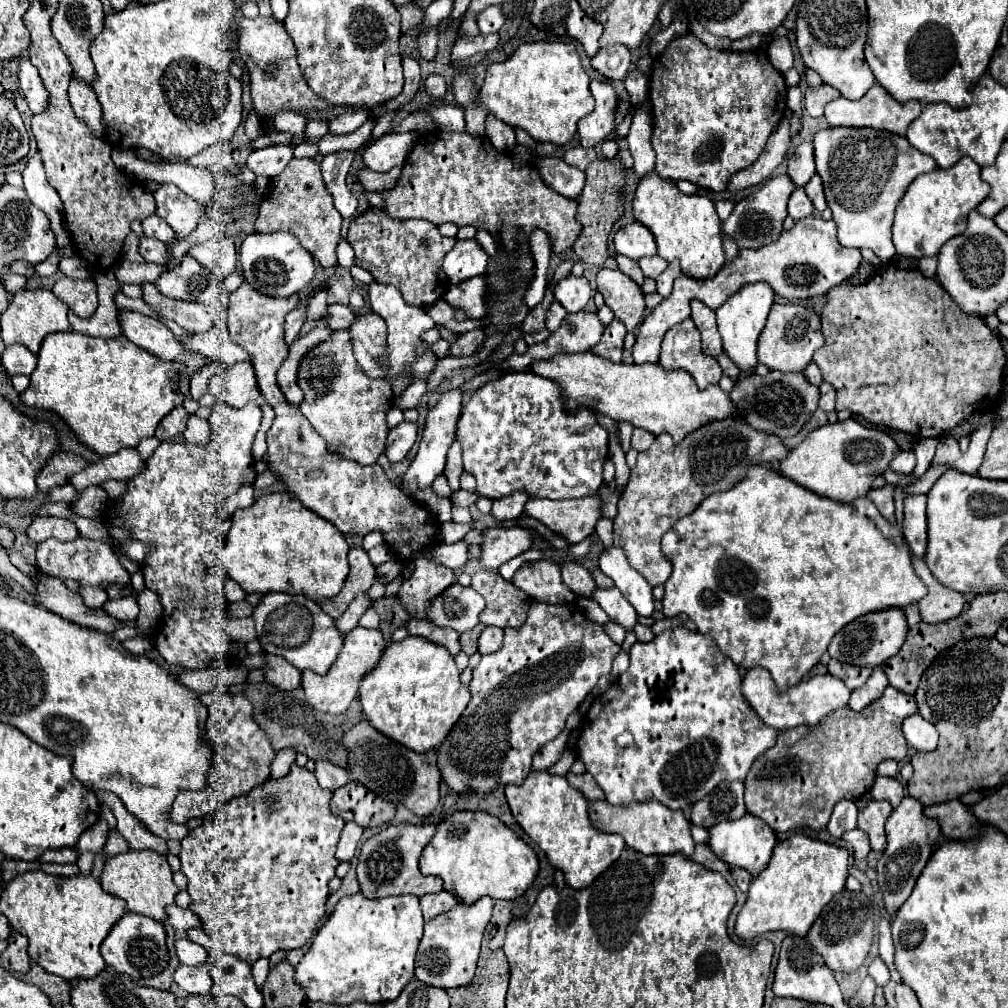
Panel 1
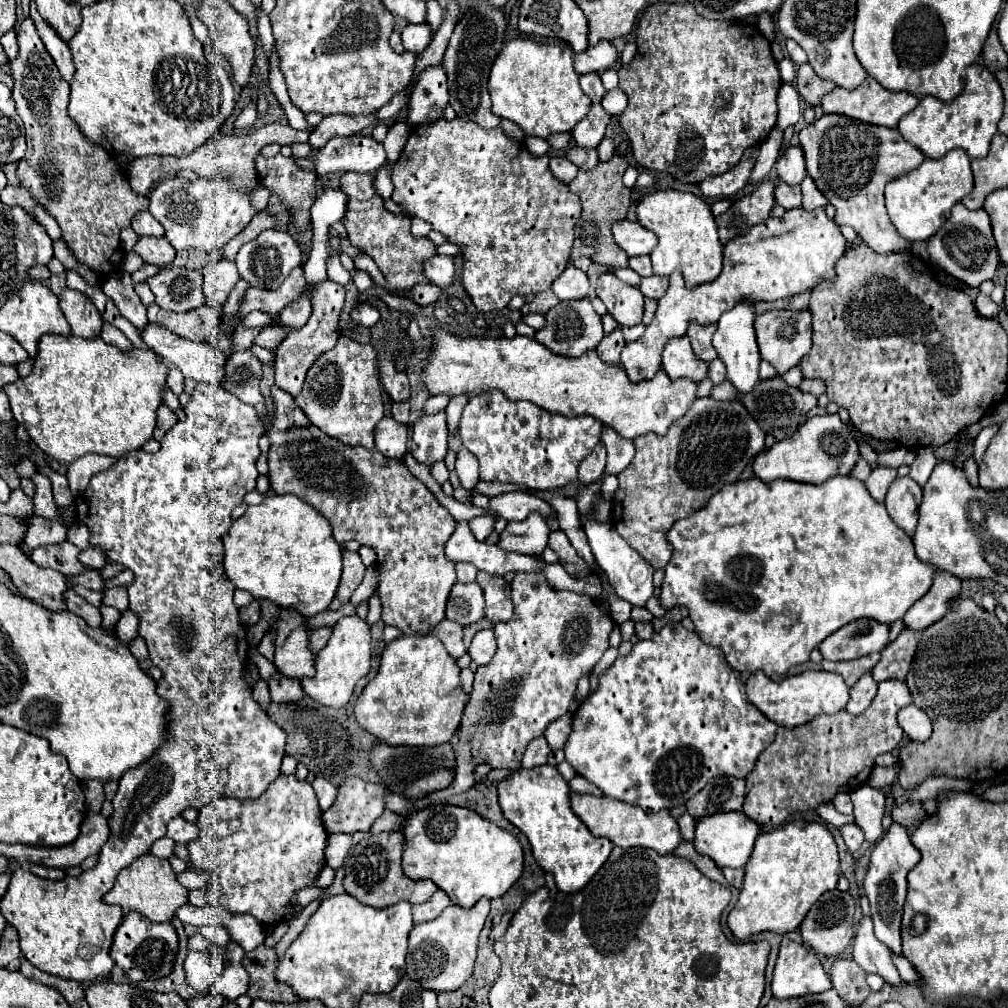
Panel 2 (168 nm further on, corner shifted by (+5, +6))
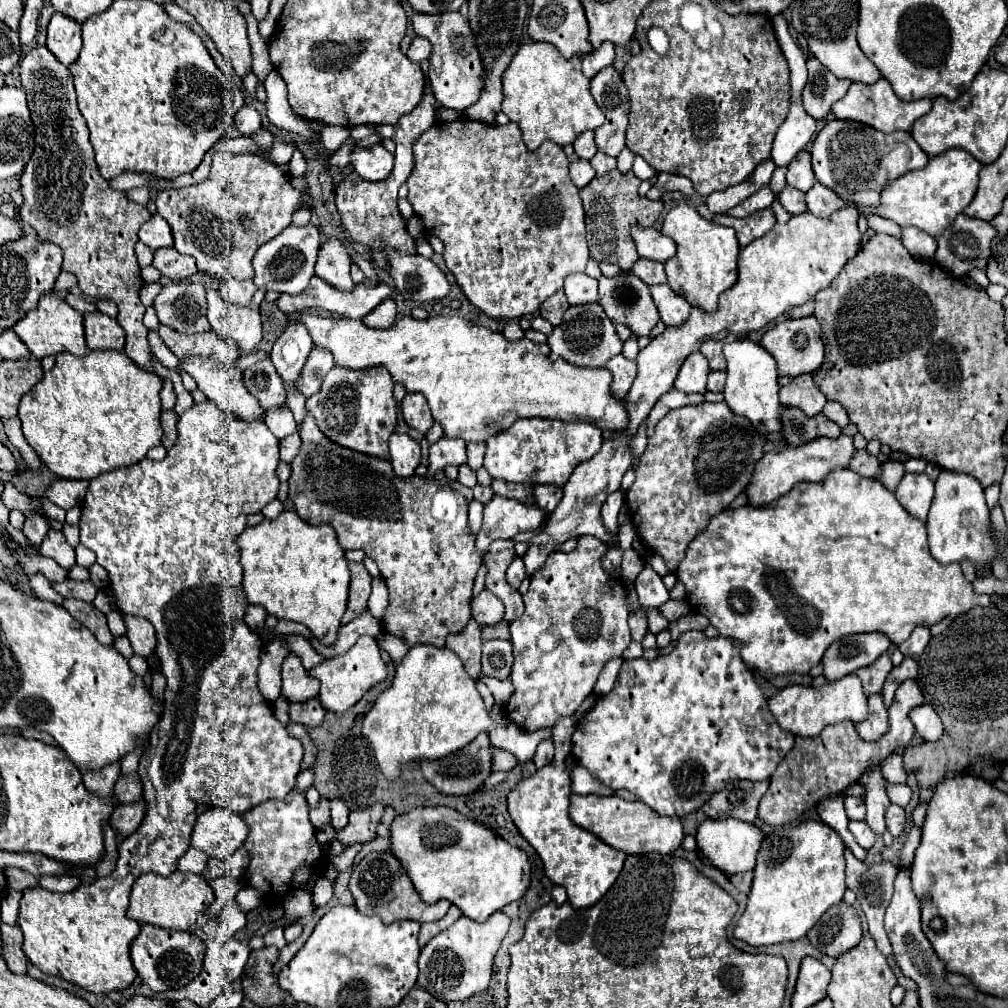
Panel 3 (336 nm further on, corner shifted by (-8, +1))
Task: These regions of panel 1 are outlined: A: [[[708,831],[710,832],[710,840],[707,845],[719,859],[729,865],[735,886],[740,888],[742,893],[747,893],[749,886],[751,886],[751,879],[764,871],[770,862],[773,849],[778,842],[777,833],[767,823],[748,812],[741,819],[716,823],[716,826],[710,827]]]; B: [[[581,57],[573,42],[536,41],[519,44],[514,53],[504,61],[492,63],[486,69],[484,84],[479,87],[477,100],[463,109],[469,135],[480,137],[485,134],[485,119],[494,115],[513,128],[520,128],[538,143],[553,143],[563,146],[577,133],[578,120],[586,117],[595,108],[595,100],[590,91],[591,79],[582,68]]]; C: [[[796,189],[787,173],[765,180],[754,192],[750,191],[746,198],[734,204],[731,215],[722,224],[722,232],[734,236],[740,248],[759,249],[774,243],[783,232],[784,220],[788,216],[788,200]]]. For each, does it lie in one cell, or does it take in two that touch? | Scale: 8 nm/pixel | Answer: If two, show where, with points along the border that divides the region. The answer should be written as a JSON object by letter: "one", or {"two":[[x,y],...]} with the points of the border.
{"A":{"two":[[731,868],[741,866],[752,878]]},"B":"one","C":"one"}

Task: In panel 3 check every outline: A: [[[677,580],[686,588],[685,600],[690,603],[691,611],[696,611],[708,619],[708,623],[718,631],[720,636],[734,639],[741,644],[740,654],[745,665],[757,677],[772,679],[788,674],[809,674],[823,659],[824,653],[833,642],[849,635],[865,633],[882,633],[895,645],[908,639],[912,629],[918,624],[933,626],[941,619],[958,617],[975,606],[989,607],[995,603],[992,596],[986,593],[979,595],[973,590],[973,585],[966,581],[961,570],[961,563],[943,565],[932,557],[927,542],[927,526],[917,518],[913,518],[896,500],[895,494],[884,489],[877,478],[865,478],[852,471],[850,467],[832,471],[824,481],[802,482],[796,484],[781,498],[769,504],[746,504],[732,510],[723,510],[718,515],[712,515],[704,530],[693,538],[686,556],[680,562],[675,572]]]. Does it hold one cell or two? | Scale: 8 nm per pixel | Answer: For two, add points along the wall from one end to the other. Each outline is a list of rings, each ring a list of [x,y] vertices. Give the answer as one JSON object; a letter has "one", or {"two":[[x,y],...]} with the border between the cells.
{"A":"one"}

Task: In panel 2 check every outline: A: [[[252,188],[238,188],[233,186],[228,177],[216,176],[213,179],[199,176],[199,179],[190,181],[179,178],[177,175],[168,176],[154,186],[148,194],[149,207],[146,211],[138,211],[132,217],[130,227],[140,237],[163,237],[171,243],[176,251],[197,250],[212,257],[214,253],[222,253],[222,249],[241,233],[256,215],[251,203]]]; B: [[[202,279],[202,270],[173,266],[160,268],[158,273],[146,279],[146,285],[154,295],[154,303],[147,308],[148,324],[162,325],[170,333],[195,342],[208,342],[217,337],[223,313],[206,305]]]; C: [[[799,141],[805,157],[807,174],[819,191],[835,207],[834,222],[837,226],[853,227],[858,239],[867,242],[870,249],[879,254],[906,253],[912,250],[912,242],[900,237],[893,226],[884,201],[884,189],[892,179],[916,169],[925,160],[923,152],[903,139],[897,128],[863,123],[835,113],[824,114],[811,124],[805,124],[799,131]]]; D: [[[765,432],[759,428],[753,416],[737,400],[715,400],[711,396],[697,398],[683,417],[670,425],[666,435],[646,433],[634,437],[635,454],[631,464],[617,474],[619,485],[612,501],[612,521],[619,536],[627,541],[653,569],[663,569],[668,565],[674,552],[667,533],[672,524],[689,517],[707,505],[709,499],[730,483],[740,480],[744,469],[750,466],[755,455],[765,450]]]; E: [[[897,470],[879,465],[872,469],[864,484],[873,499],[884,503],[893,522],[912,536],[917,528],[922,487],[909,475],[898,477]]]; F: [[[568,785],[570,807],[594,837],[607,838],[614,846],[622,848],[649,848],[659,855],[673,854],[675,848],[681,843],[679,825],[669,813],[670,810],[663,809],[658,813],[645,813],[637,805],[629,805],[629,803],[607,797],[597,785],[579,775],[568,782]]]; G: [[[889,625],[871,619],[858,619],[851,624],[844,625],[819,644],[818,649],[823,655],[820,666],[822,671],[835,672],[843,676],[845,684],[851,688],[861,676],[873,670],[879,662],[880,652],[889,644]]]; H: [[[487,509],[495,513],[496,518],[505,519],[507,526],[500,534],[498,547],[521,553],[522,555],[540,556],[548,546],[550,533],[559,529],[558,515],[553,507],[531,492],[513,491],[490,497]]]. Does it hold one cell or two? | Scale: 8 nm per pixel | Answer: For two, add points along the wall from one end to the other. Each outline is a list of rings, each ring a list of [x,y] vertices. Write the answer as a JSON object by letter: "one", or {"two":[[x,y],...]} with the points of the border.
{"A":{"two":[[147,210],[162,225],[164,235]]},"B":{"two":[[154,301],[164,310],[179,313],[197,308],[203,303],[205,304]]},"C":"one","D":"one","E":{"two":[[897,477],[888,485],[883,499],[884,502]]},"F":{"two":[[570,792],[594,795],[603,794]]},"G":{"two":[[879,652],[871,652],[848,660],[824,660]]},"H":{"two":[[507,522],[520,521],[531,512],[538,511],[543,515],[551,530]]}}

